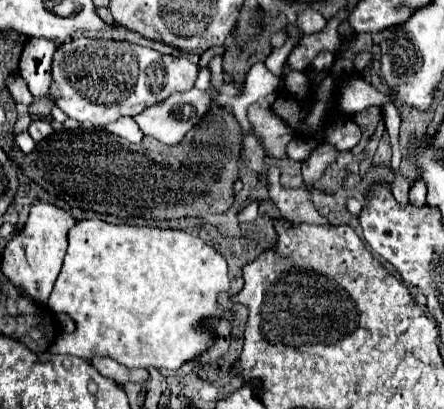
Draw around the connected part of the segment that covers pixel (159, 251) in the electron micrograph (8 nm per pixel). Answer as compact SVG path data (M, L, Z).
M81 220L77 222L71 230L69 230L69 248L67 248L67 256L61 268L61 274L55 282L55 288L51 292L49 298L49 308L53 312L65 312L73 318L75 322L75 332L73 334L65 334L63 338L57 338L53 342L53 346L49 348L51 354L71 354L71 356L81 356L85 360L91 360L95 356L109 356L113 360L117 360L123 366L129 368L165 368L165 370L177 370L183 362L195 358L197 354L201 354L203 350L207 350L215 336L213 332L209 332L207 328L201 326L201 320L215 316L217 312L217 296L221 292L229 290L229 276L227 276L227 262L223 260L223 256L211 248L209 244L205 244L201 238L187 234L183 230L169 230L169 228L153 228L153 226L115 226L115 224L107 224L103 220Z

